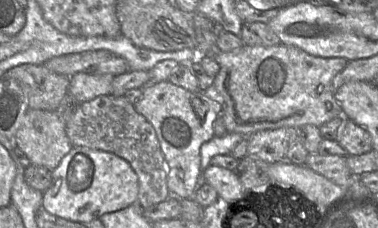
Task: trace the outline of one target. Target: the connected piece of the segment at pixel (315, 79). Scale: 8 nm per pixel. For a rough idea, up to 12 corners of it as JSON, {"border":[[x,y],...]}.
{"border":[[280,43],[210,53],[227,133],[342,115],[348,61]]}

